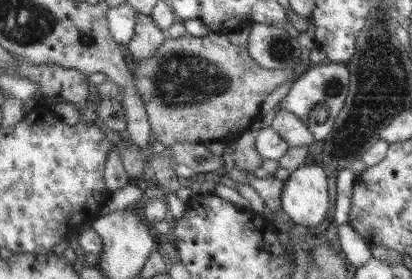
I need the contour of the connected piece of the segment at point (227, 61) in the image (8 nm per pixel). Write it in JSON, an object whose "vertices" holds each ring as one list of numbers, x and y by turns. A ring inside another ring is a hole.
{"vertices":[[214,31,202,38,188,33,176,39,168,37,151,58,142,61,126,54,152,134,166,147,184,141,201,144,236,141,246,130,254,129,260,102,282,82,292,82,295,67,262,68,245,46,234,45,226,34]]}

